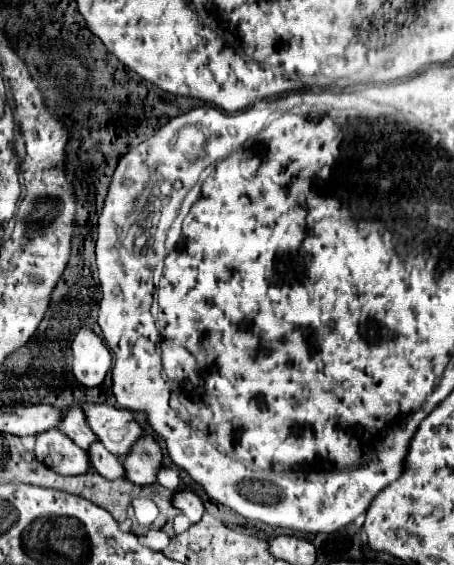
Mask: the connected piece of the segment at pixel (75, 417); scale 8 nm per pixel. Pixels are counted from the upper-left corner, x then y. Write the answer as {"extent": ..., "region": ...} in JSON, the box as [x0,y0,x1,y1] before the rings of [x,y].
{"extent":[59,407,99,449],"region":[[[69,407],[65,411],[65,419],[61,421],[59,431],[63,431],[67,437],[71,437],[71,441],[75,445],[79,445],[81,449],[89,449],[93,443],[99,441],[79,407]]]}

